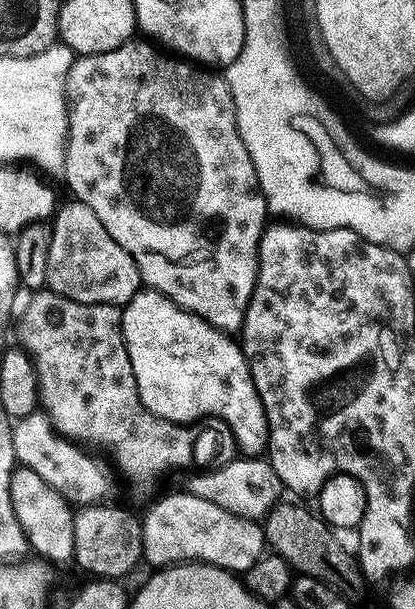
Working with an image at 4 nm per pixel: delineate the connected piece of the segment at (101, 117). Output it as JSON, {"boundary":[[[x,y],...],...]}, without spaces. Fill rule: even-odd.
{"boundary":[[[144,38],[127,40],[122,46],[109,52],[99,52],[93,56],[77,55],[73,59],[72,69],[68,75],[68,147],[64,150],[62,180],[68,183],[71,195],[75,199],[90,206],[90,210],[98,214],[98,222],[102,222],[102,226],[110,230],[110,238],[114,238],[114,242],[118,242],[118,246],[122,246],[122,250],[126,250],[126,254],[134,258],[141,281],[151,291],[161,292],[179,308],[201,316],[218,331],[236,334],[243,329],[244,312],[248,308],[252,291],[256,289],[256,275],[260,269],[260,240],[264,236],[270,213],[268,201],[264,199],[264,194],[260,190],[254,162],[242,142],[236,125],[236,111],[227,79],[223,75],[215,76],[212,72],[215,71],[197,66],[187,59],[177,58]]]}

